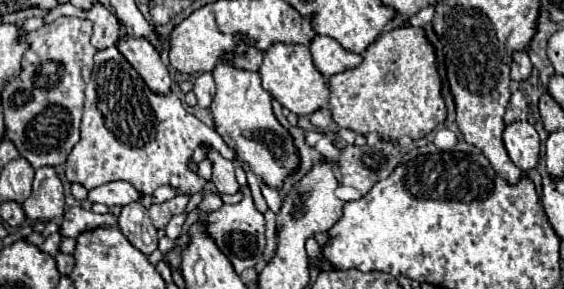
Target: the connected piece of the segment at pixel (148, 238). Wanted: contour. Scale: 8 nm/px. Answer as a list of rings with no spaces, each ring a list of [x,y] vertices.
[[[131,202],[123,206],[119,214],[119,230],[143,254],[151,254],[157,248],[157,230],[151,224],[149,212],[147,208],[143,208],[141,202]]]

